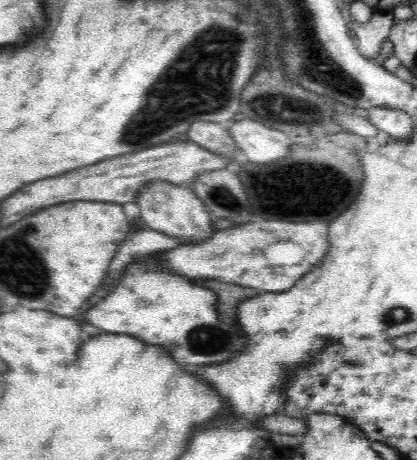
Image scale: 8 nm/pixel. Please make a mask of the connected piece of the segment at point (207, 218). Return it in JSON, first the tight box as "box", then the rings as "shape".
{"box":[135,182,216,244],"shape":[[[150,182],[143,187],[135,202],[140,209],[139,219],[144,225],[172,237],[182,238],[186,244],[199,244],[216,233],[212,222],[214,218],[191,186],[174,185],[170,182]]]}

